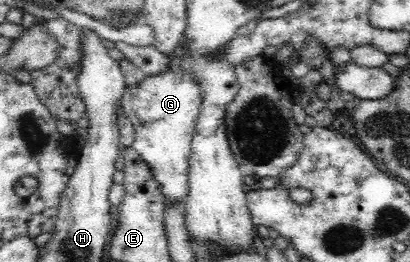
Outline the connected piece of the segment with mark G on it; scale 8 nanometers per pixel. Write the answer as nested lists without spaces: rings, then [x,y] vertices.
[[[176,62],[166,73],[146,75],[142,83],[128,86],[123,94],[121,115],[128,123],[132,123],[135,129],[135,138],[131,146],[148,164],[149,169],[152,169],[154,181],[160,185],[159,190],[165,199],[165,209],[170,209],[174,201],[182,201],[182,206],[184,206],[186,195],[188,195],[188,157],[191,153],[191,141],[202,103],[204,103],[202,85],[196,83],[191,75],[180,71]]]

